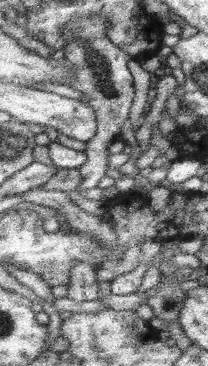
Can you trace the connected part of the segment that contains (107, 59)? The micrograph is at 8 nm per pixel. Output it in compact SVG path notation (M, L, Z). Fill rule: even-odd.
M92 16L92 18L80 18L73 21L68 27L63 29L63 36L68 44L66 59L67 64L73 67L71 76L71 87L85 94L86 102L97 111L99 128L96 137L90 142L89 149L84 151L87 160L82 167L79 167L81 177L83 178L80 188L94 189L102 177L106 175L110 163L110 147L119 139L120 131L130 117L132 101L136 97L136 87L134 87L134 75L128 69L130 57L118 44L110 41L108 31L111 23L102 16Z

